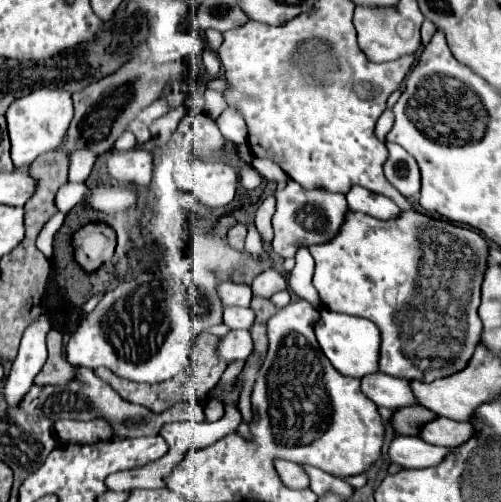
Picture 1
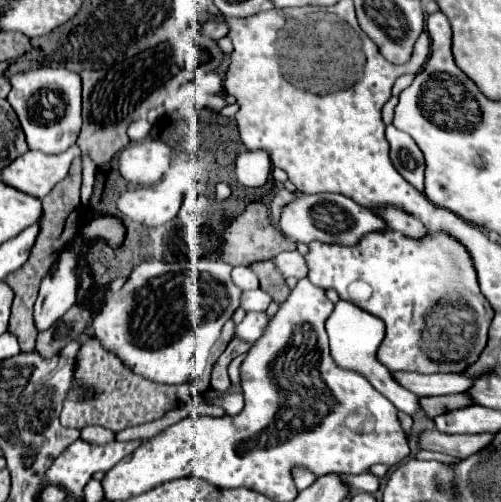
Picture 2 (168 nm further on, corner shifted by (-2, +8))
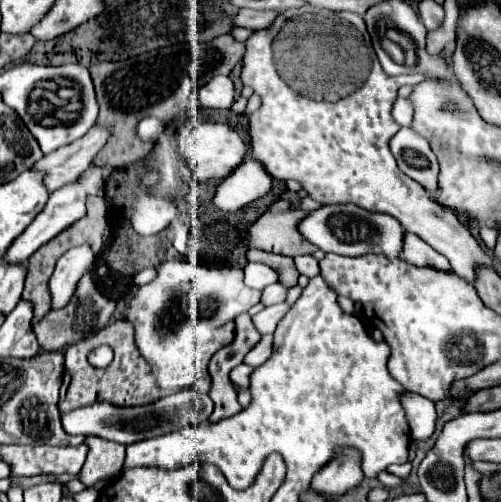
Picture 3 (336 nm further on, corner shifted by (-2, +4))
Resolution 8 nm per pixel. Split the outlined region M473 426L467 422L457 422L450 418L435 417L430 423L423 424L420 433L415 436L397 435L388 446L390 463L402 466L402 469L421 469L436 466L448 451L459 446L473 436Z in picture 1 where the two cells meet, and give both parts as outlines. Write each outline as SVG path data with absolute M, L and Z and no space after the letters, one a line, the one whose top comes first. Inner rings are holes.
M435 417L434 420L430 420L430 423L423 424L417 436L427 444L446 447L450 450L467 442L473 436L473 431L469 421L457 422L450 418Z
M397 435L388 446L390 463L402 469L421 469L436 466L446 456L449 449L427 444L419 436Z

